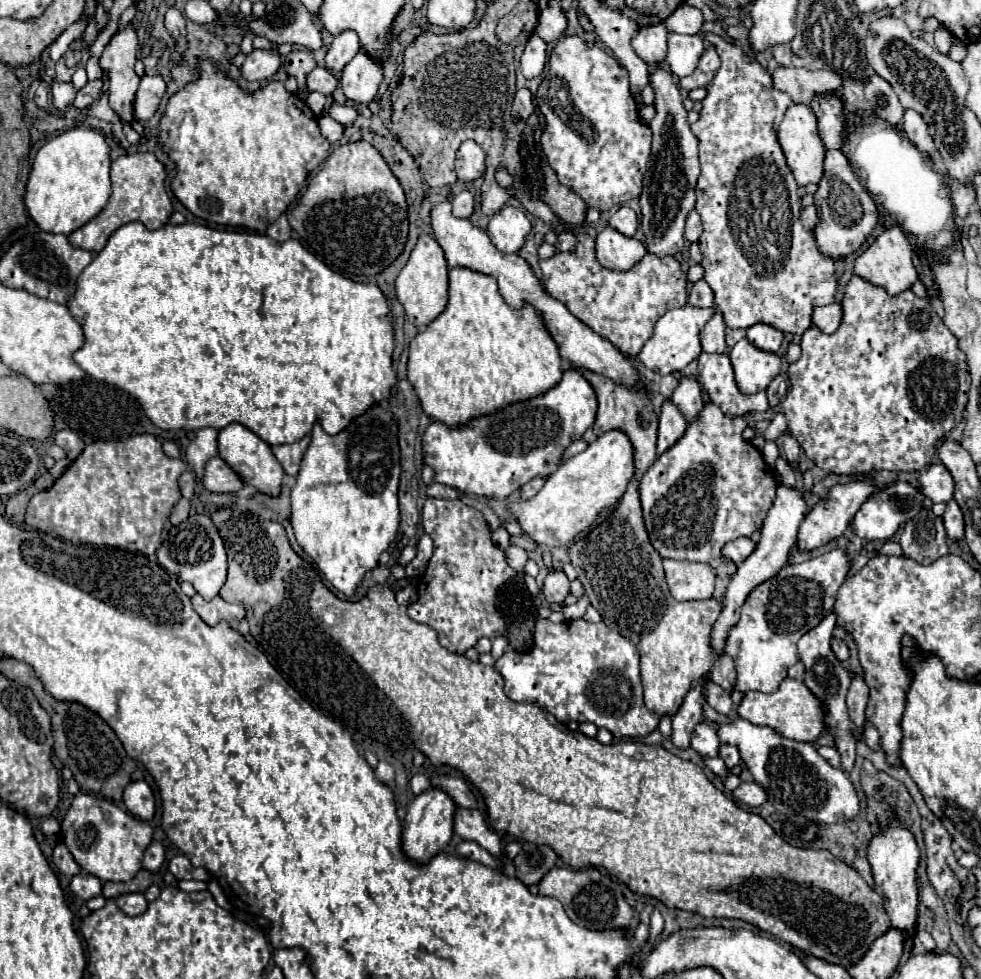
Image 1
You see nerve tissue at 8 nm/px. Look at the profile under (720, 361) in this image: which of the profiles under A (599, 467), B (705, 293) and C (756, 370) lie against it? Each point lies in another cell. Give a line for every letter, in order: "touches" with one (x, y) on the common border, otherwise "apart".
A: apart
B: apart
C: touches (735, 380)

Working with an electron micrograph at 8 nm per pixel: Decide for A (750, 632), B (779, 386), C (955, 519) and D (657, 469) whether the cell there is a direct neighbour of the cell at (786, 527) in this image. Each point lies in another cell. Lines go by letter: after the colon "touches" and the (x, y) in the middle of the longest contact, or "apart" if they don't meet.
A: touches (743, 604)
B: apart
C: apart
D: touches (770, 507)

